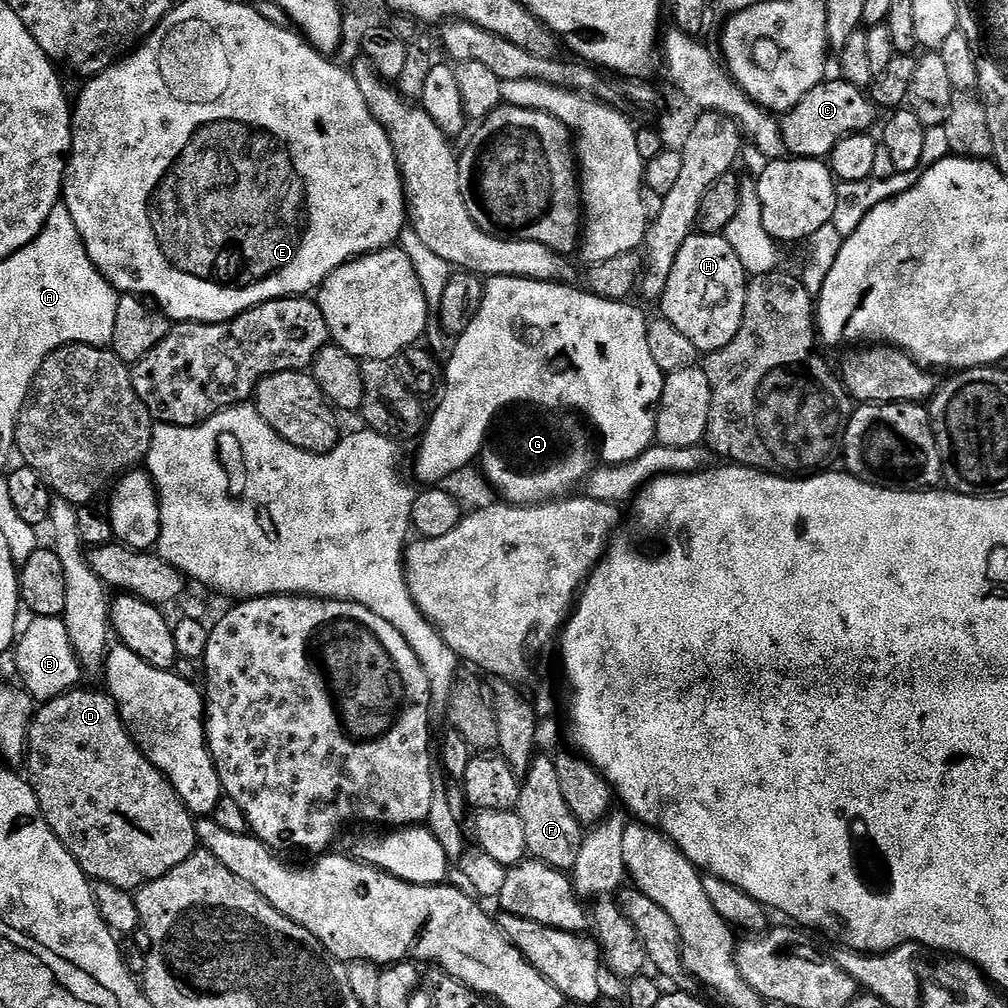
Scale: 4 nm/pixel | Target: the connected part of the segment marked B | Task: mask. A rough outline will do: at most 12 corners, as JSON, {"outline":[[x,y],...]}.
{"outline":[[61,617],[30,619],[14,644],[33,701],[71,692],[82,667]]}

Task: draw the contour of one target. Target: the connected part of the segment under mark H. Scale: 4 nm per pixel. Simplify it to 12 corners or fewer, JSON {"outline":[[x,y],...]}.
{"outline":[[723,234],[686,238],[658,307],[701,354],[734,342],[749,279]]}

